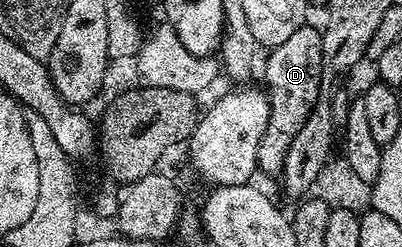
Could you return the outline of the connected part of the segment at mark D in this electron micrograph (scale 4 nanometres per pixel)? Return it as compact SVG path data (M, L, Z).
M305 24L293 32L282 44L271 47L267 51L268 59L263 59L264 82L268 103L270 104L270 120L266 124L266 132L262 136L262 144L258 144L259 173L279 175L284 168L286 152L298 136L298 128L306 124L314 104L320 99L320 77L324 75L324 57L322 56L323 33L312 24Z

